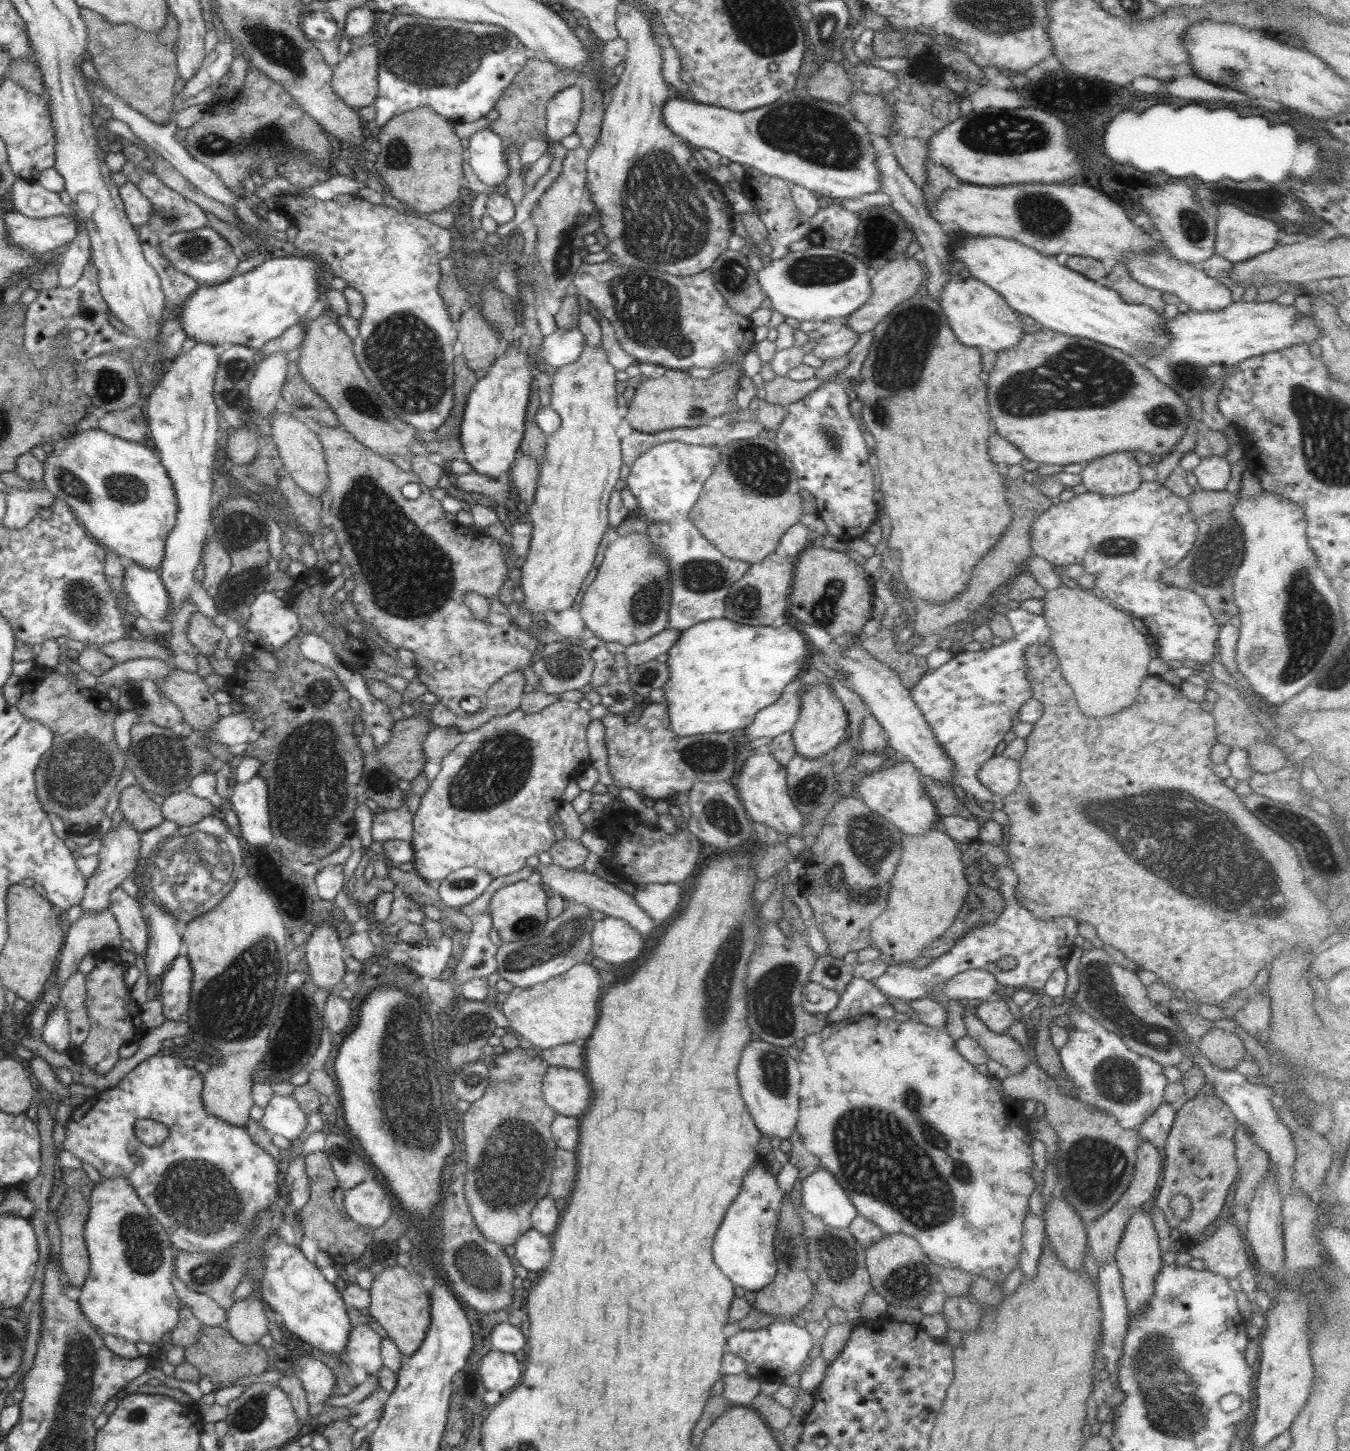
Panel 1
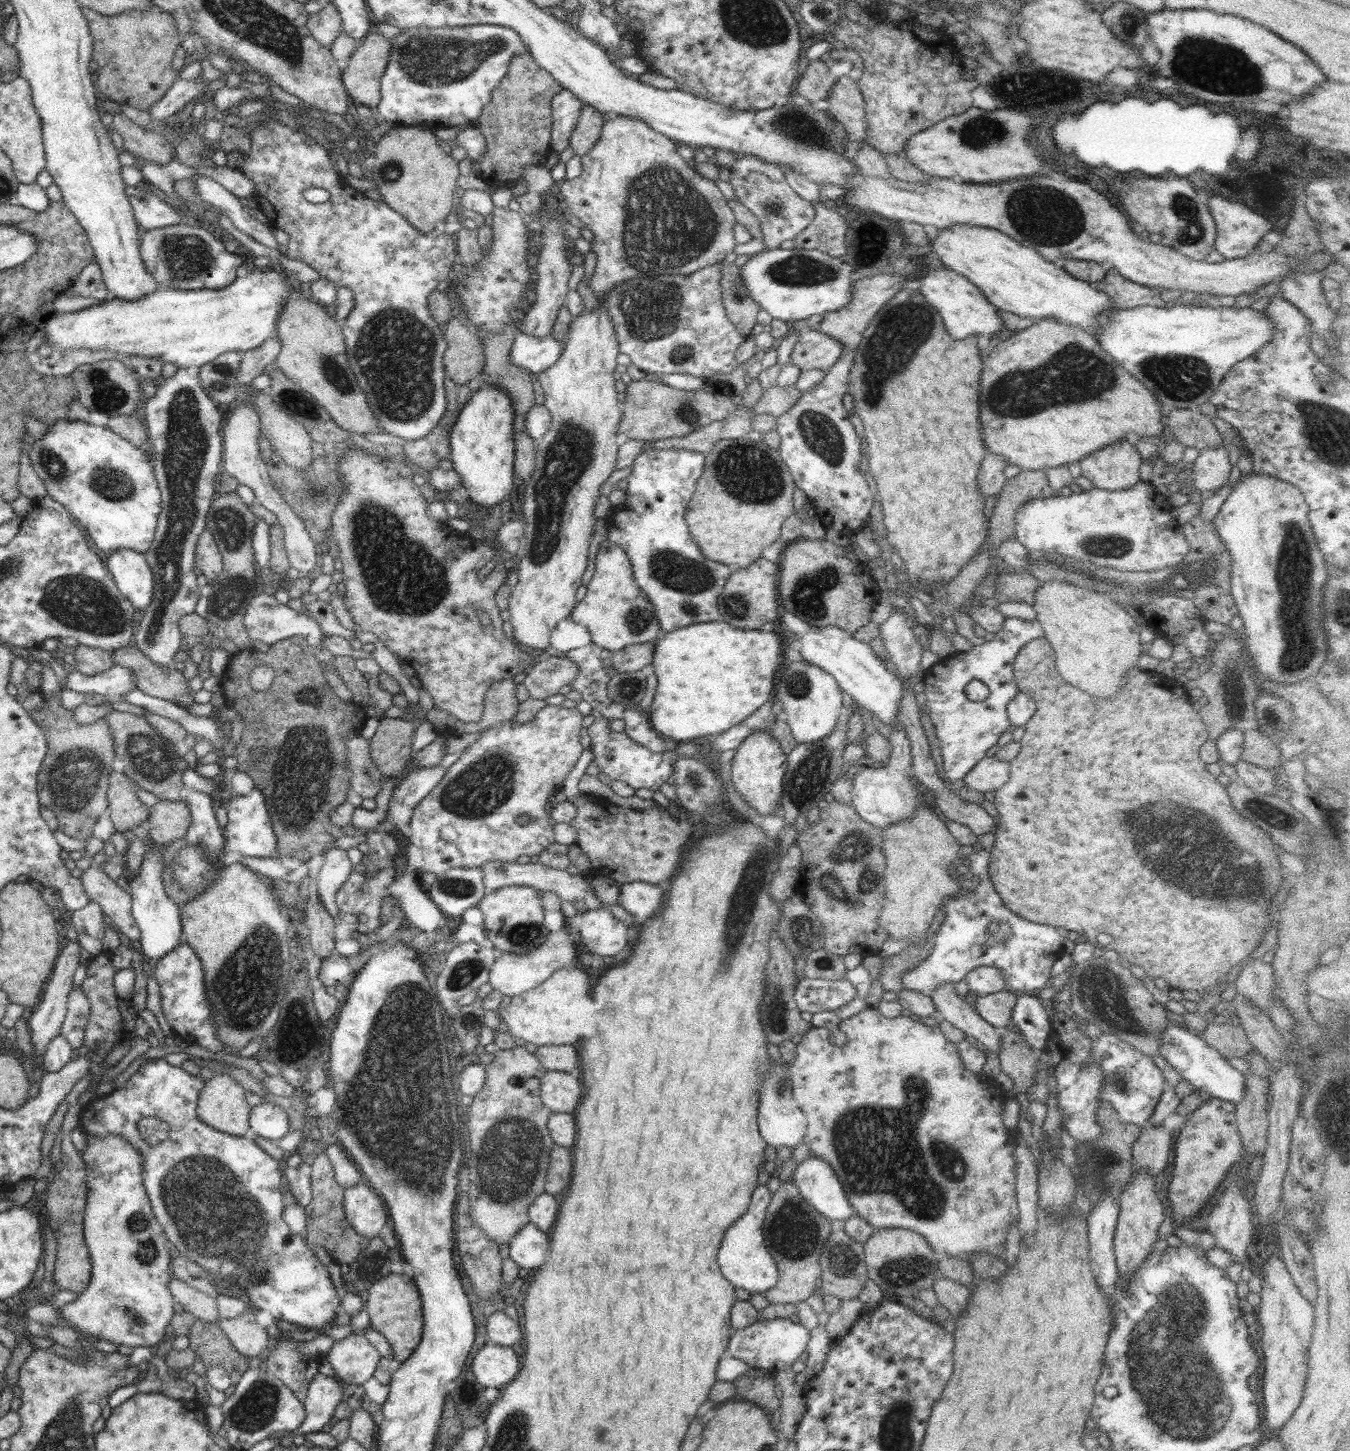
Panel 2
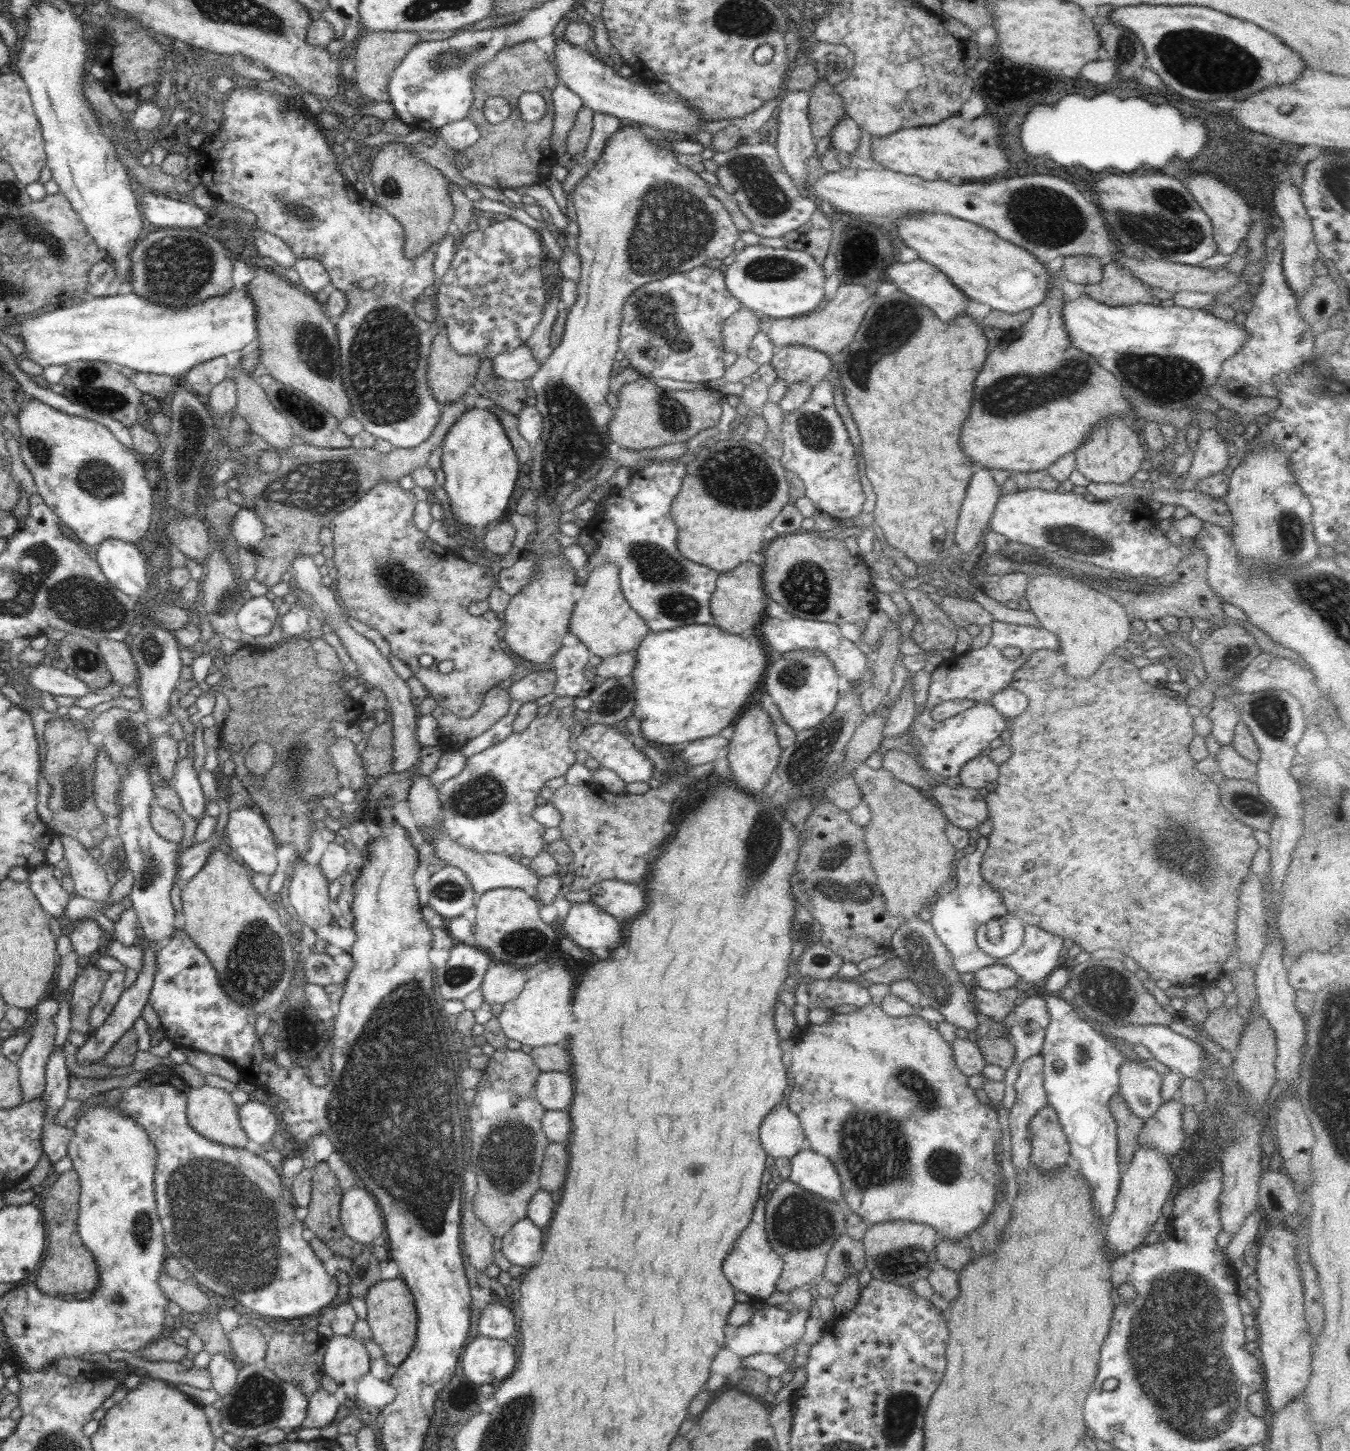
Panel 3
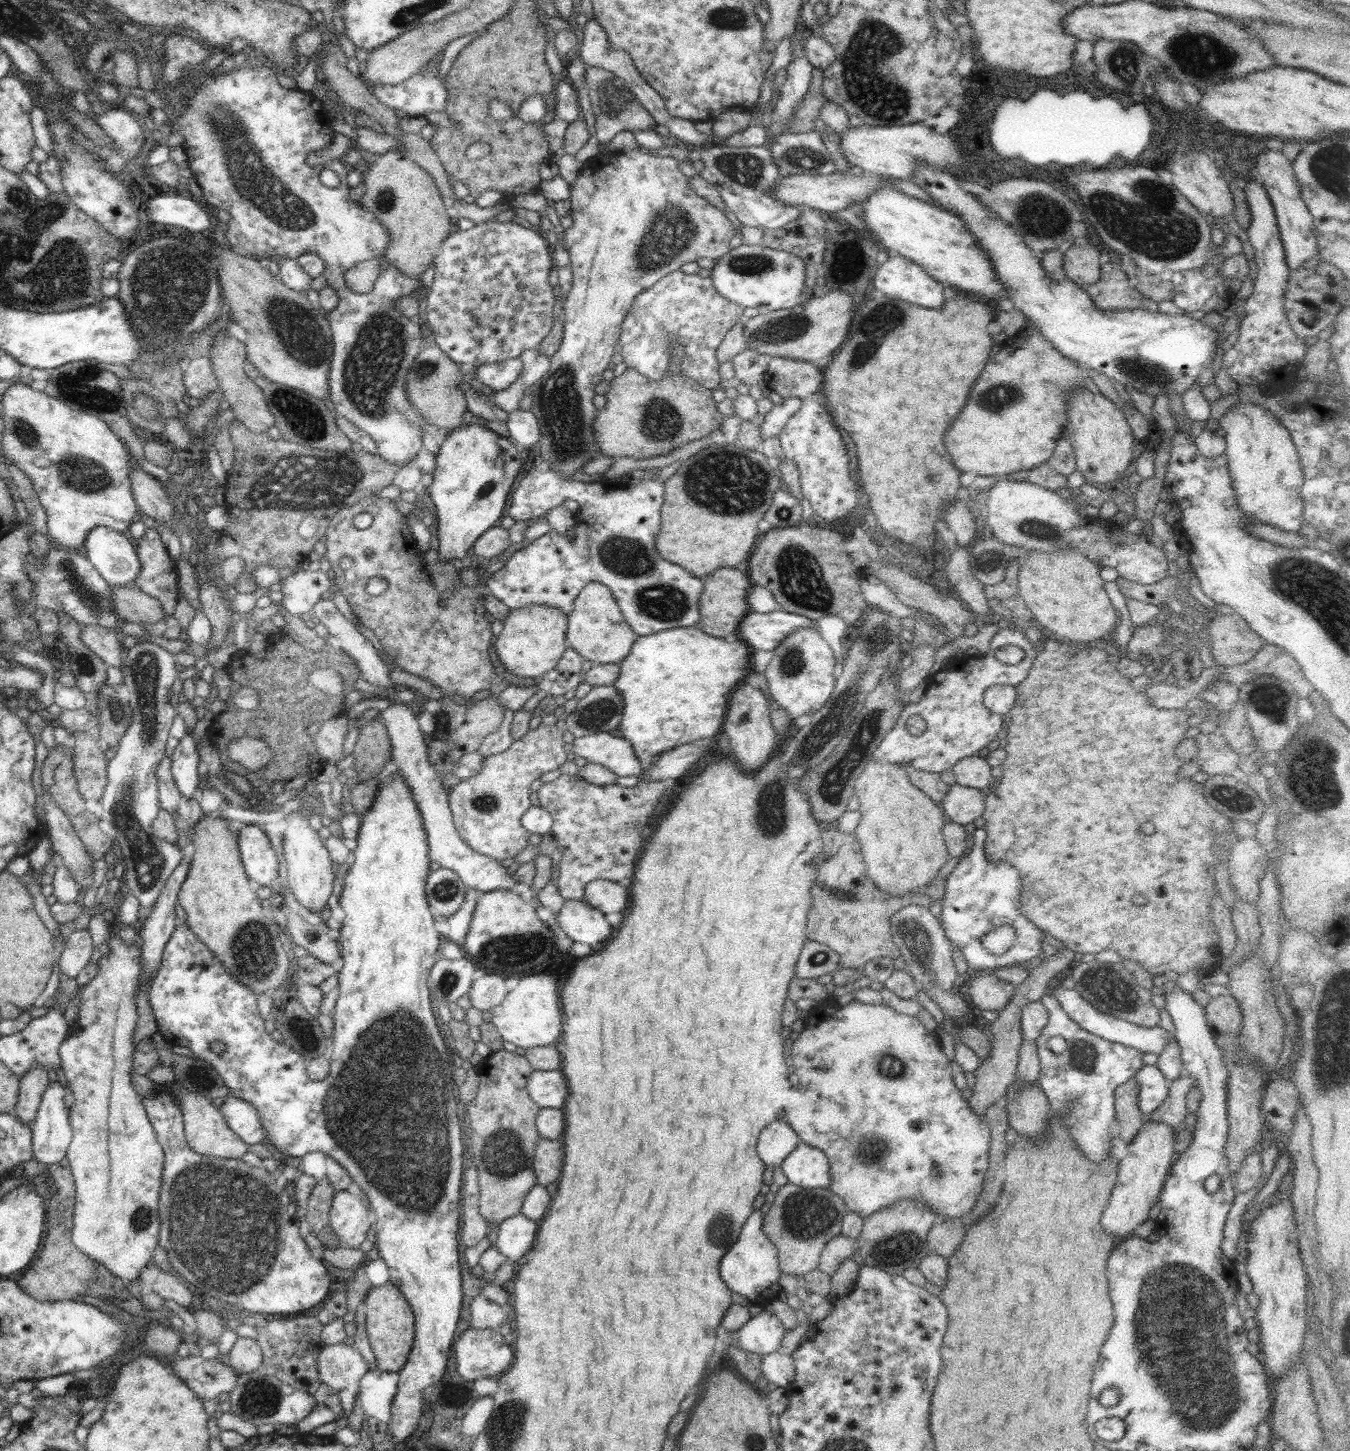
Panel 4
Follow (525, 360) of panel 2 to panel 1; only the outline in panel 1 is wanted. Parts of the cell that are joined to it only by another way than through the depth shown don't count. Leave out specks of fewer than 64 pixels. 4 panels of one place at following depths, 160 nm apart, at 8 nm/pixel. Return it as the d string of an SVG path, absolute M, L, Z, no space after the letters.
M579 328L557 329L543 338L541 359L535 358L539 365L549 364L562 367L580 360L586 340Z

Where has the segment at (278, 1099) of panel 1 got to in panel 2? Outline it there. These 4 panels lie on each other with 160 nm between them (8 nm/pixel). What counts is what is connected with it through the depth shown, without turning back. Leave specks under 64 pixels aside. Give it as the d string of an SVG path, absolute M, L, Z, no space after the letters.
M262 1103L251 1108L250 1129L258 1136L268 1140L290 1137L291 1116L278 1104Z

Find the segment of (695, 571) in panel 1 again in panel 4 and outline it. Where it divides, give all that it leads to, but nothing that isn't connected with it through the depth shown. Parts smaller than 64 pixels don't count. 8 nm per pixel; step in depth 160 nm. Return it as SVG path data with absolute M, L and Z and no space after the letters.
M532 468L520 480L518 490L532 490L530 500L524 508L524 518L537 518L550 510L563 505L569 499L578 503L580 510L575 516L574 538L566 539L556 529L551 529L529 545L518 549L505 562L500 570L484 581L487 594L501 600L509 609L522 608L531 604L545 604L561 608L566 614L573 609L574 601L581 590L591 582L601 582L610 589L616 604L622 611L627 624L639 636L648 636L661 630L695 626L700 620L699 598L703 591L702 578L690 574L685 568L672 564L659 556L655 549L655 536L661 529L661 510L664 504L665 480L657 472L646 480L624 477L621 479L603 478L591 483L568 481L559 477L552 469L540 472Z

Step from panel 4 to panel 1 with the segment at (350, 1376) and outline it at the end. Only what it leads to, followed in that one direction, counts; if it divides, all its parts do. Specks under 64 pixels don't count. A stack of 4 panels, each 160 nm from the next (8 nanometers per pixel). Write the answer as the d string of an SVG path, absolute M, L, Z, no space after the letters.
M368 1324L352 1327L346 1346L347 1364L362 1366L368 1375L377 1375L383 1367L381 1359L382 1338Z

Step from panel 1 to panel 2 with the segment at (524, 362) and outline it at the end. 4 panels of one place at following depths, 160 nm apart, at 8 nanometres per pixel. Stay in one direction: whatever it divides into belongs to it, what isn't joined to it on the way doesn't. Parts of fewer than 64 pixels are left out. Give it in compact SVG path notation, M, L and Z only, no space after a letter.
M485 385L479 391L474 392L472 399L462 407L451 430L449 459L452 461L453 469L459 474L461 484L468 490L470 501L486 509L501 504L501 501L504 504L514 484L518 484L513 469L515 463L513 405L510 395L504 389L496 385Z

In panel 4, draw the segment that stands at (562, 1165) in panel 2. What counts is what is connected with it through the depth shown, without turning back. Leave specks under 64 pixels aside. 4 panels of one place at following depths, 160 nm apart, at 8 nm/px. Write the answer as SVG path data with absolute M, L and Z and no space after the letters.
M544 1137L534 1149L533 1169L537 1184L547 1186L559 1180L563 1165L563 1143Z

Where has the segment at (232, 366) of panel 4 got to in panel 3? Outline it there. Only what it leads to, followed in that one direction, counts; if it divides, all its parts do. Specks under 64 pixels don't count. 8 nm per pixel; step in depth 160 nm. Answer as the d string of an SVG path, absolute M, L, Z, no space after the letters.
M237 363L227 378L234 382L234 385L238 385L234 412L248 423L251 433L280 449L289 449L298 443L292 426L274 409L264 389L254 377L242 372Z

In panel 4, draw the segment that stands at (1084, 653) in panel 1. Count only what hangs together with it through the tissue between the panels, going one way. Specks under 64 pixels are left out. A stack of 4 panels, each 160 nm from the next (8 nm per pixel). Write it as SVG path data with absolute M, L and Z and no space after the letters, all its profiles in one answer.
M1070 547L1057 553L1042 553L1027 550L1027 557L1019 559L1017 587L1020 596L1034 616L1034 622L1050 632L1065 639L1066 643L1076 647L1087 646L1089 643L1107 638L1114 633L1119 624L1119 612L1114 609L1110 598L1106 595L1103 580L1100 577L1100 566L1092 562L1081 550Z

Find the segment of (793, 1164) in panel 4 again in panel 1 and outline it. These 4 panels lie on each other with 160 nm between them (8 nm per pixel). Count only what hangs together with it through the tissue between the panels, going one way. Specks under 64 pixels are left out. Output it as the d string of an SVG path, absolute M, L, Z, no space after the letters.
M824 1168L806 1175L801 1182L804 1206L828 1226L847 1229L856 1216L856 1208L834 1175Z

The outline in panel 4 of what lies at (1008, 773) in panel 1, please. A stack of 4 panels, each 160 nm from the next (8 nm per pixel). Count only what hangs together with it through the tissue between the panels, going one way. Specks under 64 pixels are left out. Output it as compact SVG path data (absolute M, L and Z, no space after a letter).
M979 755L962 758L951 768L955 774L956 782L962 786L986 791L993 780L990 773L992 767L986 762L984 757Z

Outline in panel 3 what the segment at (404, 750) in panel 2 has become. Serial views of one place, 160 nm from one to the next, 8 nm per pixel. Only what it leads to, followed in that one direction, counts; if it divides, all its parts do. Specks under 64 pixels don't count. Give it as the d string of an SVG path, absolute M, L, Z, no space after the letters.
M377 724L368 734L361 759L367 774L375 778L393 772L393 738L398 733L392 730L391 724Z

